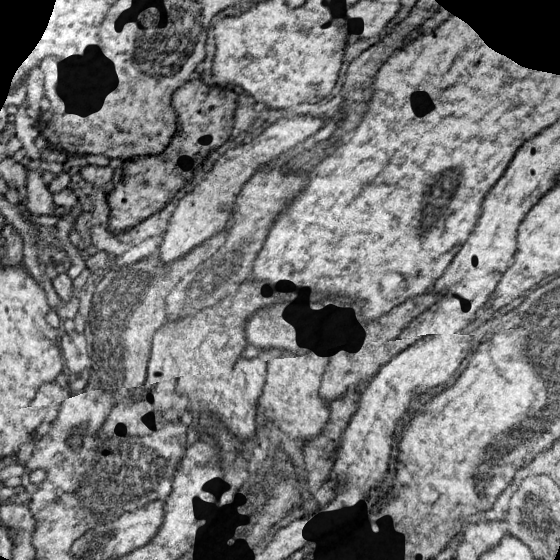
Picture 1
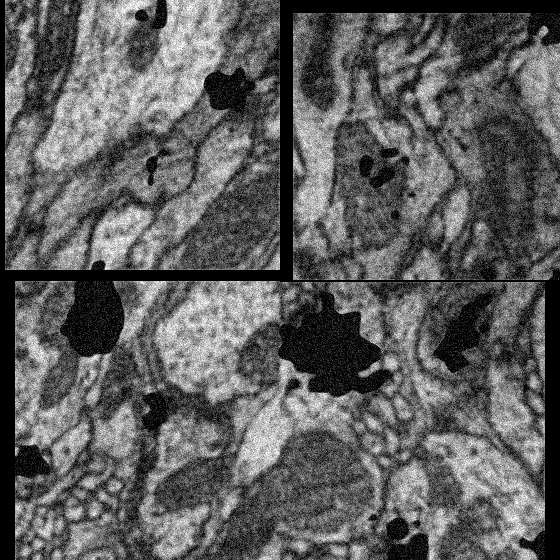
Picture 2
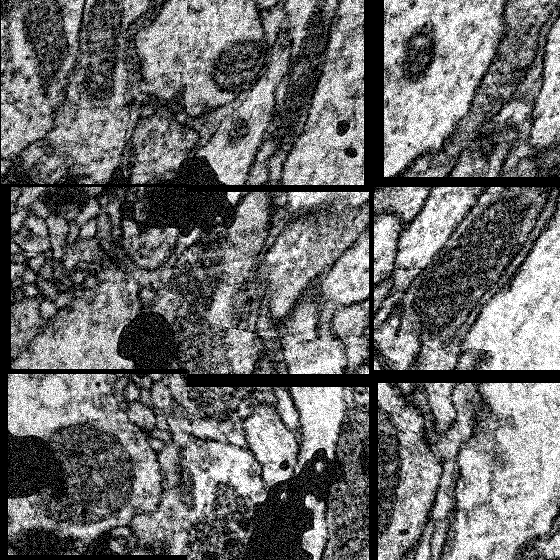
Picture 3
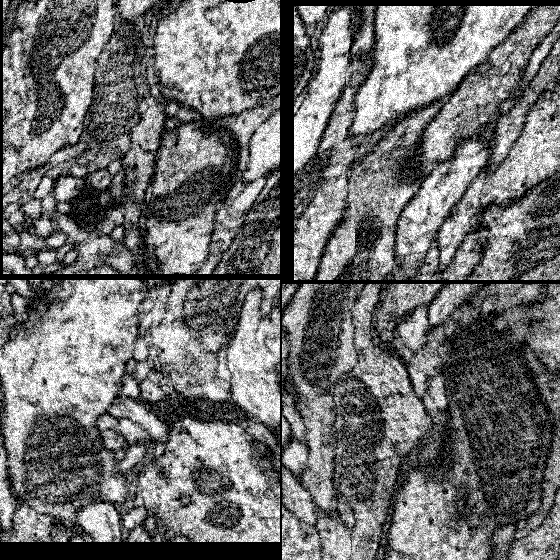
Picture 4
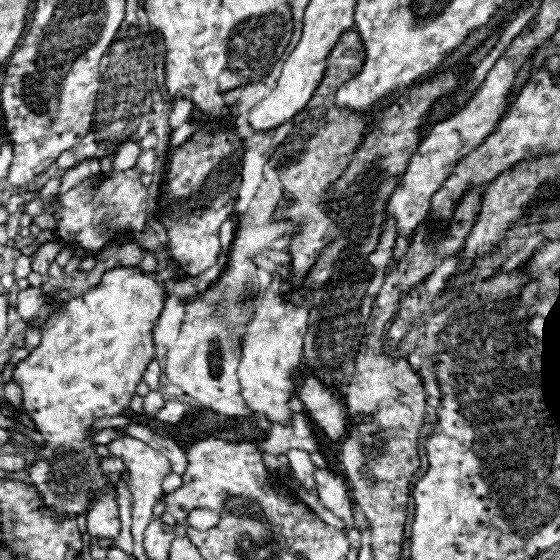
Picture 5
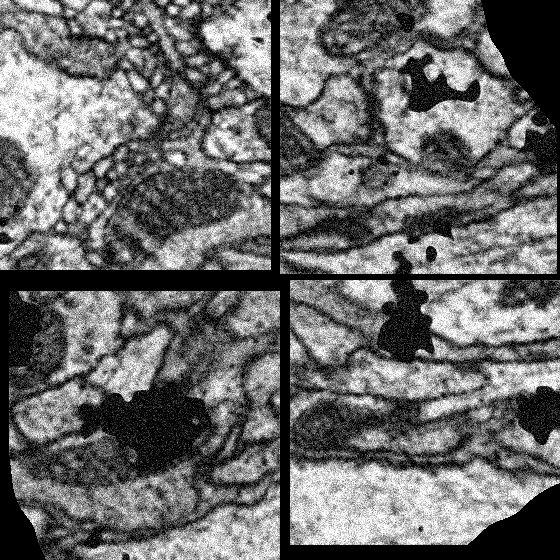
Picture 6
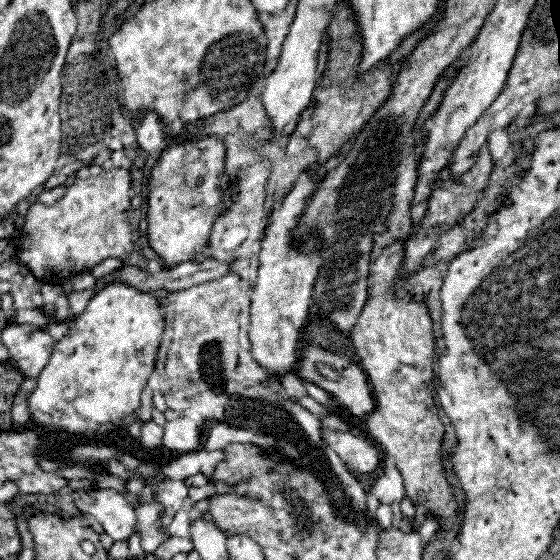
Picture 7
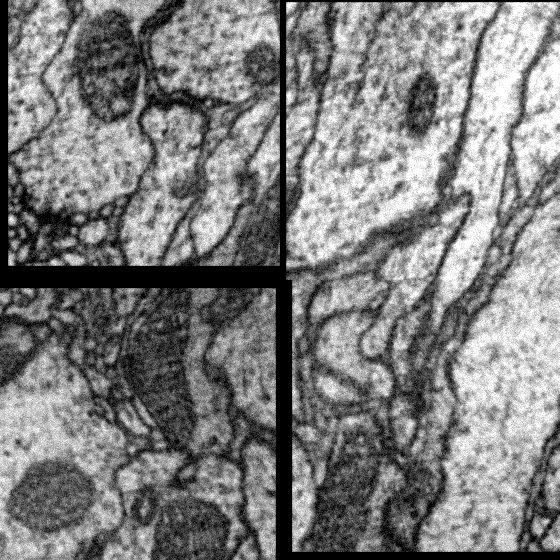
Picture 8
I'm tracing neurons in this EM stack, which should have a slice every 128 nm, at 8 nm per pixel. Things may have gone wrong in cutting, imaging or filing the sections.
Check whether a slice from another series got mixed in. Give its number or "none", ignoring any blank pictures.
none

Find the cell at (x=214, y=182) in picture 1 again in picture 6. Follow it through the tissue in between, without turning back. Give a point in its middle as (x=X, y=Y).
(x=350, y=182)

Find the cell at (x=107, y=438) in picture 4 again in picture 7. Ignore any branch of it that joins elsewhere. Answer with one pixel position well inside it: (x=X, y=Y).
(x=114, y=512)

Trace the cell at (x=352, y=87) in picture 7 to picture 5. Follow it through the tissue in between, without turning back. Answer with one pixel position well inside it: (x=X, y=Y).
(x=318, y=150)

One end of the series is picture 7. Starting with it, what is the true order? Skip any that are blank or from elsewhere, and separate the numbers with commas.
7, 5, 4, 2, 3, 6, 8, 1

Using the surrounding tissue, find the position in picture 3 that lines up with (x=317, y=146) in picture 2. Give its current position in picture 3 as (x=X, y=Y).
(x=321, y=419)

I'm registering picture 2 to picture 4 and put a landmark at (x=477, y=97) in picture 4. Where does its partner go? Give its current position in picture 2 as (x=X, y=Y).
(x=180, y=102)

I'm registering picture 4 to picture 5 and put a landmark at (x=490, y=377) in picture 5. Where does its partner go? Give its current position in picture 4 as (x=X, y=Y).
(x=500, y=378)

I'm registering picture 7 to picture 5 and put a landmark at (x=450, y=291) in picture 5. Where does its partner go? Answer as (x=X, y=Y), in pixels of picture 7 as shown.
(x=465, y=266)

